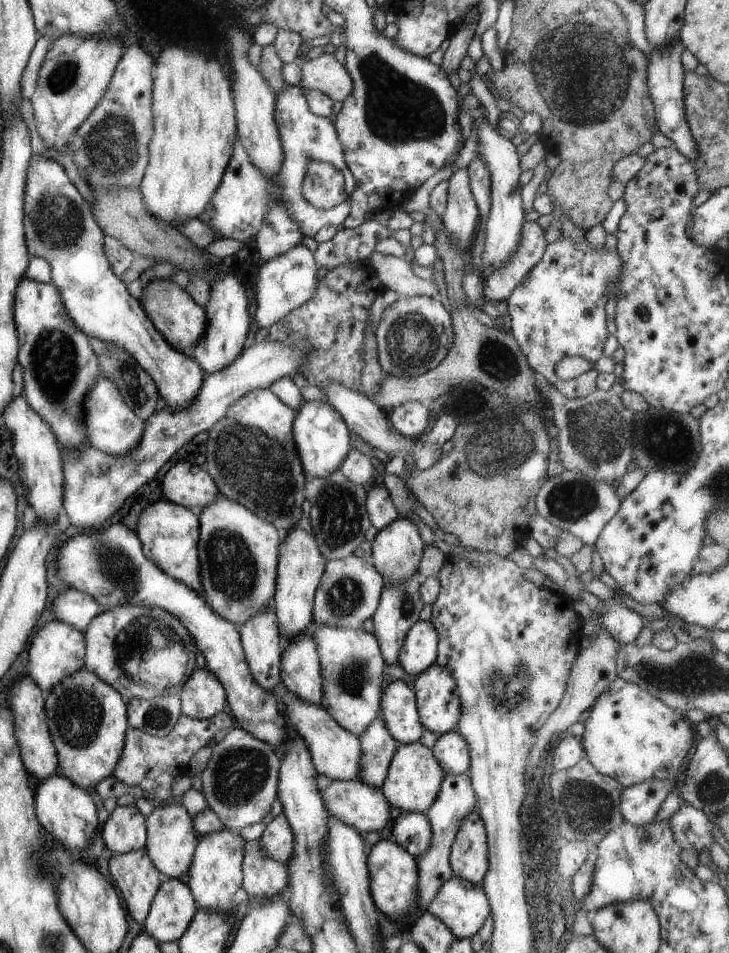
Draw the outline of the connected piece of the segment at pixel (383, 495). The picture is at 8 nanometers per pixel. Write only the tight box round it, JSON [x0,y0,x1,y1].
[367,479,400,530]

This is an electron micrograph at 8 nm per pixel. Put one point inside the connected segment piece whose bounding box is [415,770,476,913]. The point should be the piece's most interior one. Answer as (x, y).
(456, 798)

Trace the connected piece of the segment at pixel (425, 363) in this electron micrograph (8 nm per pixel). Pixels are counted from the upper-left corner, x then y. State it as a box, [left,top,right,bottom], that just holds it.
[374,295,454,378]

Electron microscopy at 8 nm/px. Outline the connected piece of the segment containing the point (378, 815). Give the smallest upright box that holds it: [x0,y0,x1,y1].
[316,774,391,834]

